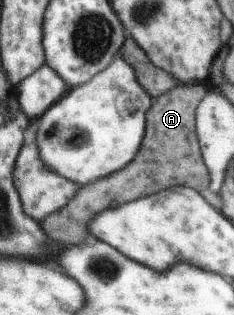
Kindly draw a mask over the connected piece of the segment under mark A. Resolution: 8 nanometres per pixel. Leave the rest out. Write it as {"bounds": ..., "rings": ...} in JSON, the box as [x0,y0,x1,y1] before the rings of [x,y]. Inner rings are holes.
{"bounds":[42,83,211,245],"rings":[[[183,83],[176,86],[173,92],[155,98],[148,112],[147,136],[134,162],[106,179],[81,186],[75,199],[67,203],[63,210],[42,221],[50,238],[64,245],[83,245],[87,236],[91,236],[91,221],[100,212],[151,196],[152,193],[183,188],[183,185],[196,189],[207,188],[210,172],[204,164],[198,141],[196,110],[203,96],[211,89],[209,83]]]}

